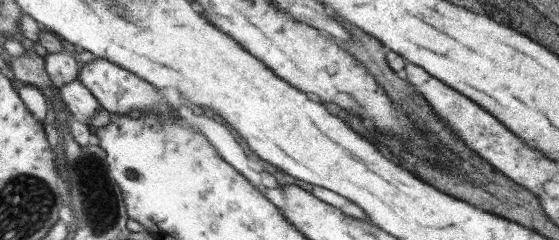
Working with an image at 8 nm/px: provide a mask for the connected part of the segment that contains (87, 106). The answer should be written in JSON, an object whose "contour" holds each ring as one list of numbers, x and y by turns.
{"contour":[[78,79,60,87,60,99,64,101,64,105,68,107,72,117,82,115,88,119,88,123,96,113,100,113,100,103]]}

